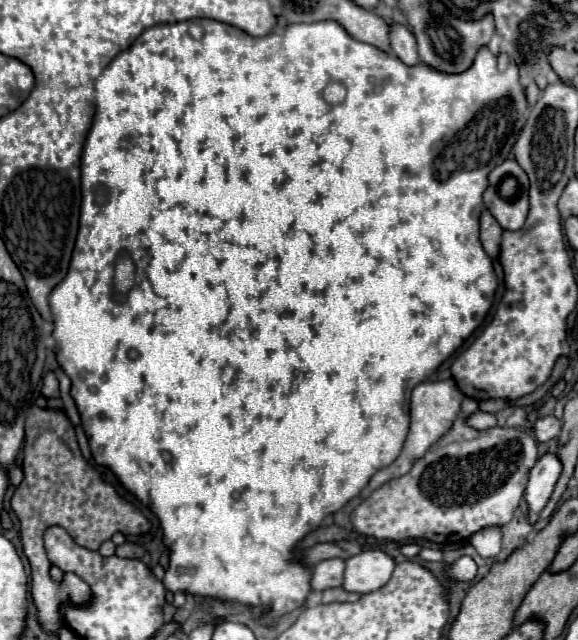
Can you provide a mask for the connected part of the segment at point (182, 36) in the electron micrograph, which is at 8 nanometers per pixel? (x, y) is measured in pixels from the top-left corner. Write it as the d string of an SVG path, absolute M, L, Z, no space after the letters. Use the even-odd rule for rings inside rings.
M198 20L198 24L204 28L204 36L200 40L194 40L188 34L190 22L176 22L176 24L158 24L142 32L142 36L122 54L118 54L112 64L96 78L96 116L94 124L90 128L90 134L84 144L84 154L82 154L82 212L80 212L80 232L76 236L76 248L72 252L72 264L68 268L68 276L52 290L50 294L50 308L54 314L54 340L58 344L58 364L62 370L70 376L72 380L72 398L78 406L78 412L82 416L82 426L88 434L90 440L90 450L92 456L98 464L108 466L118 480L128 488L144 506L148 506L158 518L160 526L164 530L164 544L172 550L170 556L170 566L164 574L162 582L170 592L190 592L190 594L200 594L200 596L212 596L220 598L226 602L238 602L246 604L250 608L254 606L270 606L270 612L260 620L264 624L270 624L270 620L284 616L296 608L300 608L310 594L312 588L308 588L308 580L312 572L302 566L300 562L294 560L294 546L318 524L328 516L334 514L338 508L342 508L350 498L358 496L364 486L368 484L370 476L376 474L378 470L386 468L396 460L400 454L400 448L406 440L408 424L410 424L410 392L414 390L416 384L426 380L430 374L436 372L436 368L450 356L454 354L460 344L484 322L492 302L494 302L494 292L498 286L498 278L492 266L490 256L484 252L480 240L478 240L478 228L480 228L480 214L484 210L482 204L482 194L488 188L488 174L494 166L502 164L506 158L512 156L512 148L516 138L520 136L526 116L528 116L528 102L524 96L524 88L520 86L520 76L518 76L518 66L510 60L506 72L500 72L496 62L498 56L488 50L488 46L482 46L472 62L472 66L460 74L448 74L448 72L438 72L432 66L418 62L414 66L404 64L398 56L388 54L372 44L360 42L352 38L338 22L334 20L322 20L322 22L312 22L312 24L290 24L284 34L268 34L262 38L248 36L246 32L216 22L216 20ZM330 82L342 82L346 86L346 100L342 104L328 104L322 98L322 90ZM96 190L102 192L102 200L98 200ZM120 256L130 256L130 260L136 266L136 284L134 288L128 290L124 300L114 298L114 270L116 270L116 260Z

